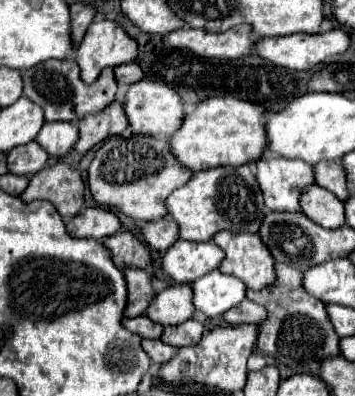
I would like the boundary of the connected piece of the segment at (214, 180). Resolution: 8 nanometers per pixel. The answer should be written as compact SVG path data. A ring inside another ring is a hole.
M254 165L204 169L190 177L190 181L166 199L168 217L178 223L178 235L186 241L208 241L218 231L256 233L262 217L268 213L260 187L254 179Z

